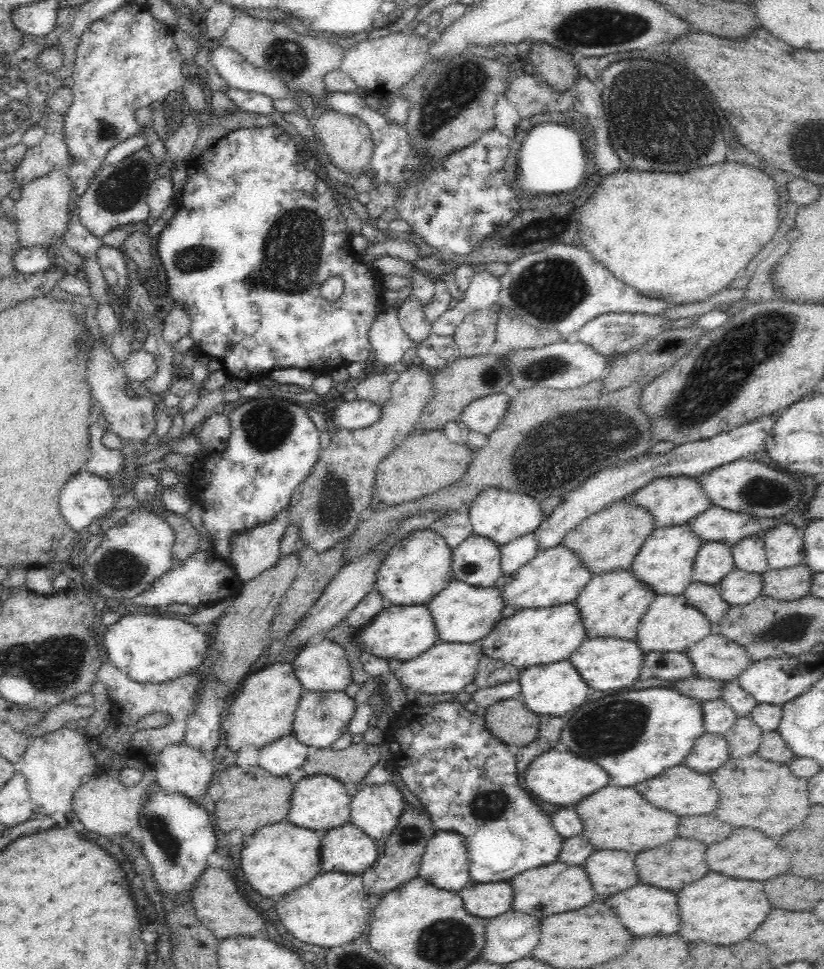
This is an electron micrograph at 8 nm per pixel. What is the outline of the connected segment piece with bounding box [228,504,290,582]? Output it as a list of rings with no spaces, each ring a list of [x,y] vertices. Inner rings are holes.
[[[289,504],[267,524],[243,531],[230,539],[228,563],[243,582],[252,580],[280,562],[280,539],[289,528]]]

